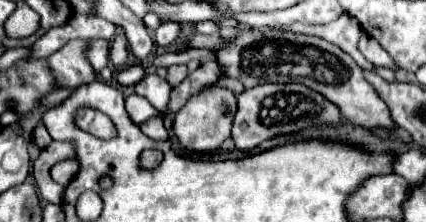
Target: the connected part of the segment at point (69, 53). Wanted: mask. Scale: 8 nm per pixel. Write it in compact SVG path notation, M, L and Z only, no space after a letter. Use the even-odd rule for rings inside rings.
M73 40L73 42L67 42L53 56L49 56L47 62L57 88L77 88L95 80L95 74L89 62L83 58L85 44L87 42L83 40Z

